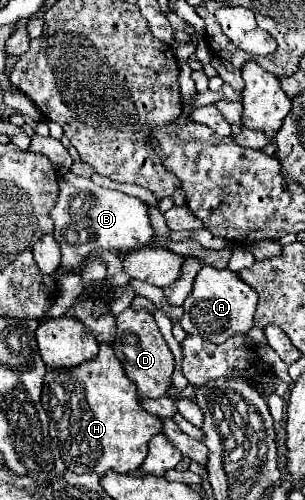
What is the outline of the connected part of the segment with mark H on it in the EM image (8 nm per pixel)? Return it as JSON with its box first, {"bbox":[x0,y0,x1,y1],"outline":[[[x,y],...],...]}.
{"bbox":[41,343,163,477],"outline":[[[107,343],[100,344],[97,357],[87,363],[69,369],[49,369],[45,375],[41,401],[43,409],[49,415],[49,433],[55,441],[55,447],[59,449],[65,467],[73,473],[93,471],[99,477],[103,477],[111,469],[117,473],[135,473],[147,457],[149,439],[163,429],[159,417],[147,413],[139,405],[135,383],[125,375],[121,363],[115,359],[113,347]]]}

